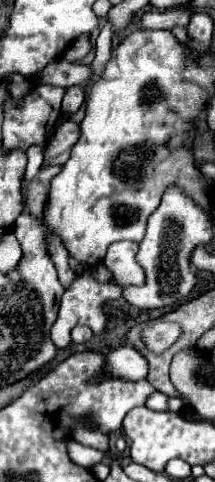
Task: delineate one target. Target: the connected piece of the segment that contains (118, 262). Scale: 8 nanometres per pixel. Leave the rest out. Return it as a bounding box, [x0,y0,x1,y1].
[104,241,146,285]

